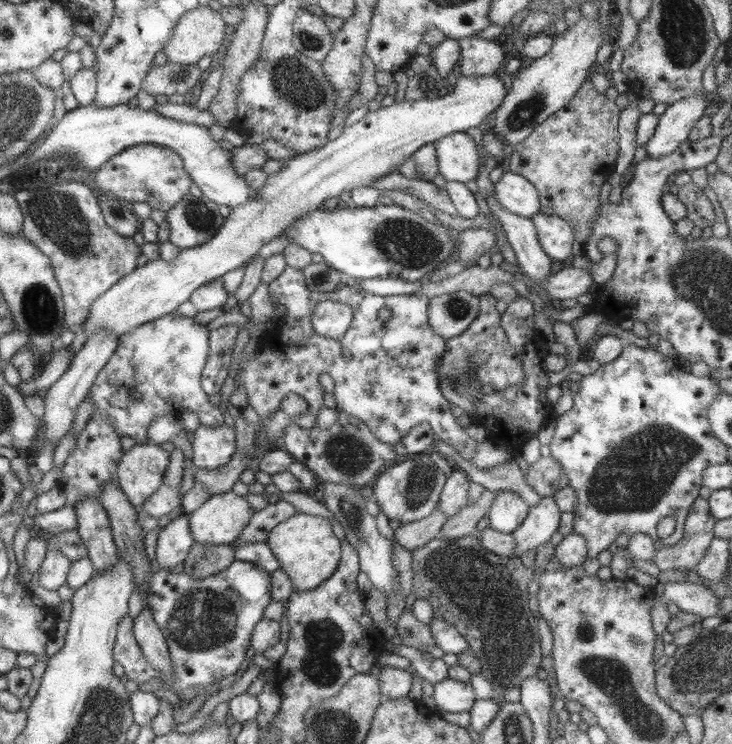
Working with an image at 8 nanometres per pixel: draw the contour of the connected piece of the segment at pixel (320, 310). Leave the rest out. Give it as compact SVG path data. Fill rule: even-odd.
M325 300L313 308L308 318L318 336L341 339L351 325L353 312L347 304Z

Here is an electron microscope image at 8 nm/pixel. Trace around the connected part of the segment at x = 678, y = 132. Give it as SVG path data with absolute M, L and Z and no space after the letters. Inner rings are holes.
M704 91L668 104L662 115L659 115L655 132L643 144L646 156L654 159L667 156L687 141L689 130L699 116L703 115L705 106L707 96Z

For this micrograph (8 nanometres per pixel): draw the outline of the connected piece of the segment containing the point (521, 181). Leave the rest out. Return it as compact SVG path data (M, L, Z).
M505 168L493 188L501 208L527 219L539 212L537 189L523 176Z

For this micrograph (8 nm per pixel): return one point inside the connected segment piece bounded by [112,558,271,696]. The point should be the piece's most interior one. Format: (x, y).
(207, 623)

